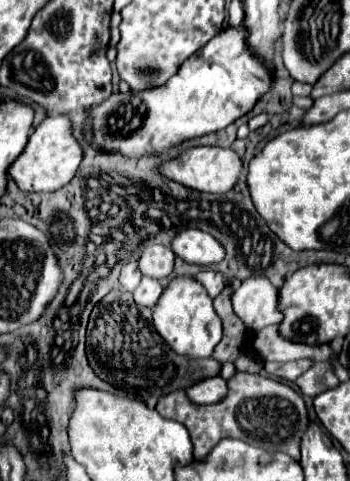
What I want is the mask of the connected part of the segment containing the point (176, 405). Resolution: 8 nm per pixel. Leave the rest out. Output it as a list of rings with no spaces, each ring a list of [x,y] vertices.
[[[237,372],[229,378],[227,386],[227,396],[217,404],[193,404],[185,390],[175,390],[167,396],[161,396],[155,408],[161,416],[181,422],[189,430],[195,460],[203,460],[209,450],[223,438],[239,438],[251,446],[269,452],[285,452],[293,460],[299,460],[299,444],[309,424],[303,398],[291,386],[279,380],[249,372]]]

